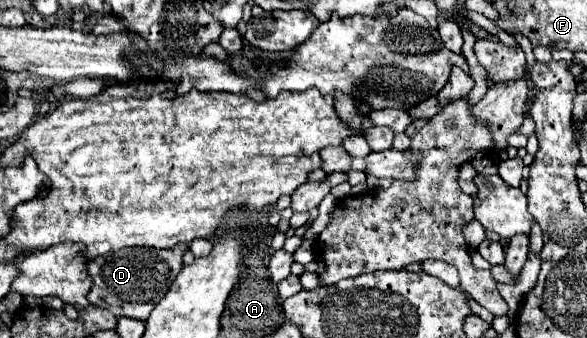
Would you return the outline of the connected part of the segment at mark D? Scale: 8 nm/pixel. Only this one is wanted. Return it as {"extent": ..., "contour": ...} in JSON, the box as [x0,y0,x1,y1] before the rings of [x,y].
{"extent":[88,244,188,322],"contour":[[[176,244],[166,250],[156,248],[124,248],[118,252],[110,252],[88,260],[88,276],[92,280],[92,288],[88,292],[88,302],[110,310],[116,318],[128,316],[146,322],[152,308],[158,304],[160,298],[168,292],[176,272],[182,268],[182,254],[188,244]]]}

